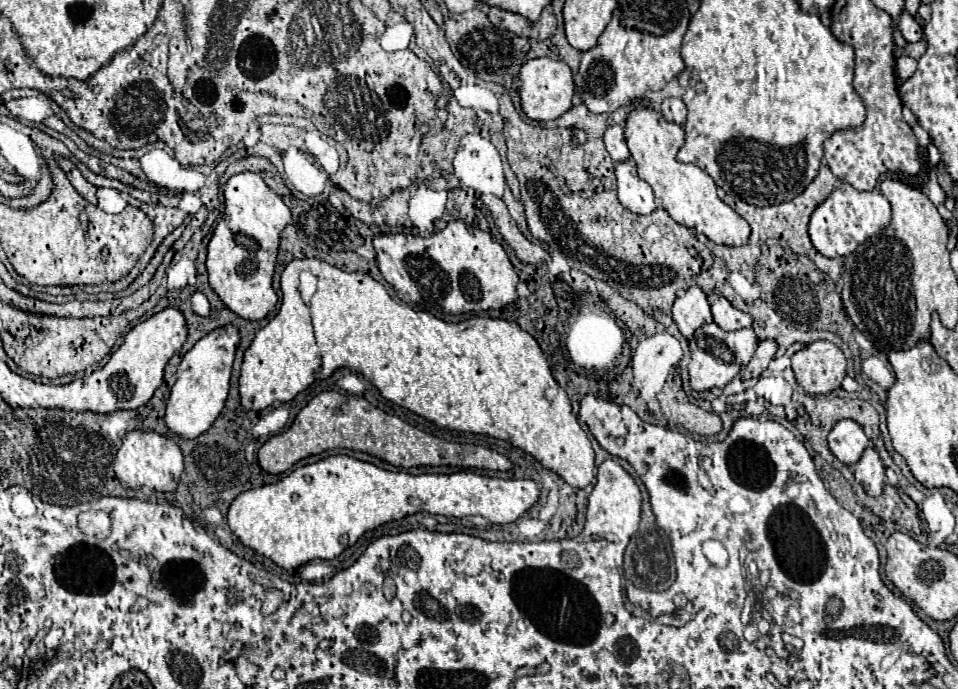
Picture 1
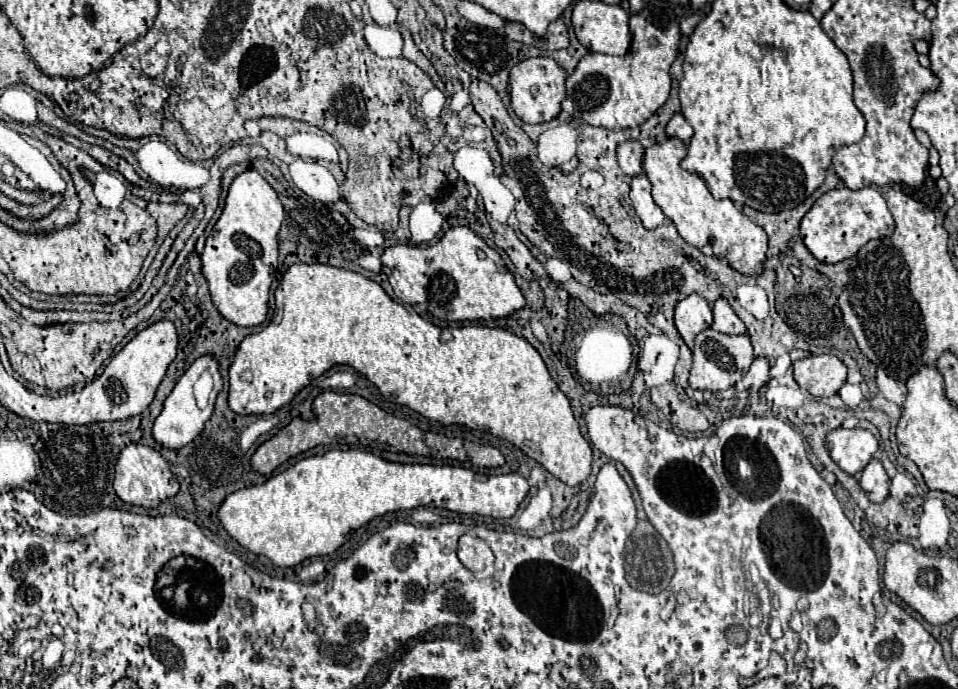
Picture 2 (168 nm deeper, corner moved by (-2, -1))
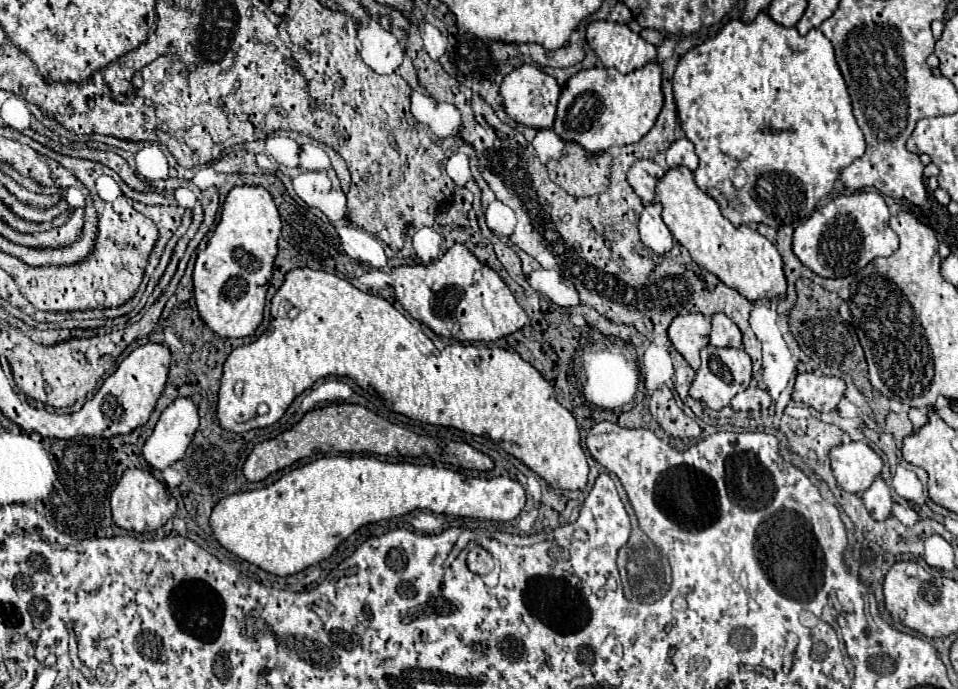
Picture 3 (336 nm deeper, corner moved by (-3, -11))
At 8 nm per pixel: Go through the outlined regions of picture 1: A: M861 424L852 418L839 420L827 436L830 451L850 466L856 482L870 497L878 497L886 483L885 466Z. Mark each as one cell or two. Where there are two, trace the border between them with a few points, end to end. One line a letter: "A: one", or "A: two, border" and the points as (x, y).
A: two, border (871, 444), (863, 450), (852, 467)

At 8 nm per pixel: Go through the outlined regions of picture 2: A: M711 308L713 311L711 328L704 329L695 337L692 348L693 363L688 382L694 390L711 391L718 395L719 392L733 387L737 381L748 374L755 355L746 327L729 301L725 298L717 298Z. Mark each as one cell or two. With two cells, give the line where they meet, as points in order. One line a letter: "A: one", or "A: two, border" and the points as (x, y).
A: two, border (711, 328), (713, 327), (719, 332), (726, 334), (746, 334)

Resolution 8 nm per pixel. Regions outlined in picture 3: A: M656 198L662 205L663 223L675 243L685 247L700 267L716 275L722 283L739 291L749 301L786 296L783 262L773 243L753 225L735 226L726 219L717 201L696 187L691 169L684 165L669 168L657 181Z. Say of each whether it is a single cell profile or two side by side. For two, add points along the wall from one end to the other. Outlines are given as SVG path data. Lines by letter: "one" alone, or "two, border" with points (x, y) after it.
A: one

